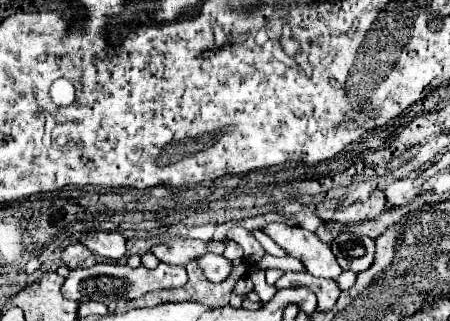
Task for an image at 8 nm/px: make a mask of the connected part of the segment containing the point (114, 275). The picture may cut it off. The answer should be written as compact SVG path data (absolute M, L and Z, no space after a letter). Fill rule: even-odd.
M96 263L88 269L72 269L68 279L62 285L62 295L70 301L100 301L100 303L110 303L110 301L132 301L138 299L142 295L146 295L148 291L156 291L156 289L174 289L174 287L182 287L188 281L186 277L186 269L184 267L174 267L174 265L164 265L160 263L156 269L146 269L146 267L136 267L132 269L130 265L120 265L120 263Z

